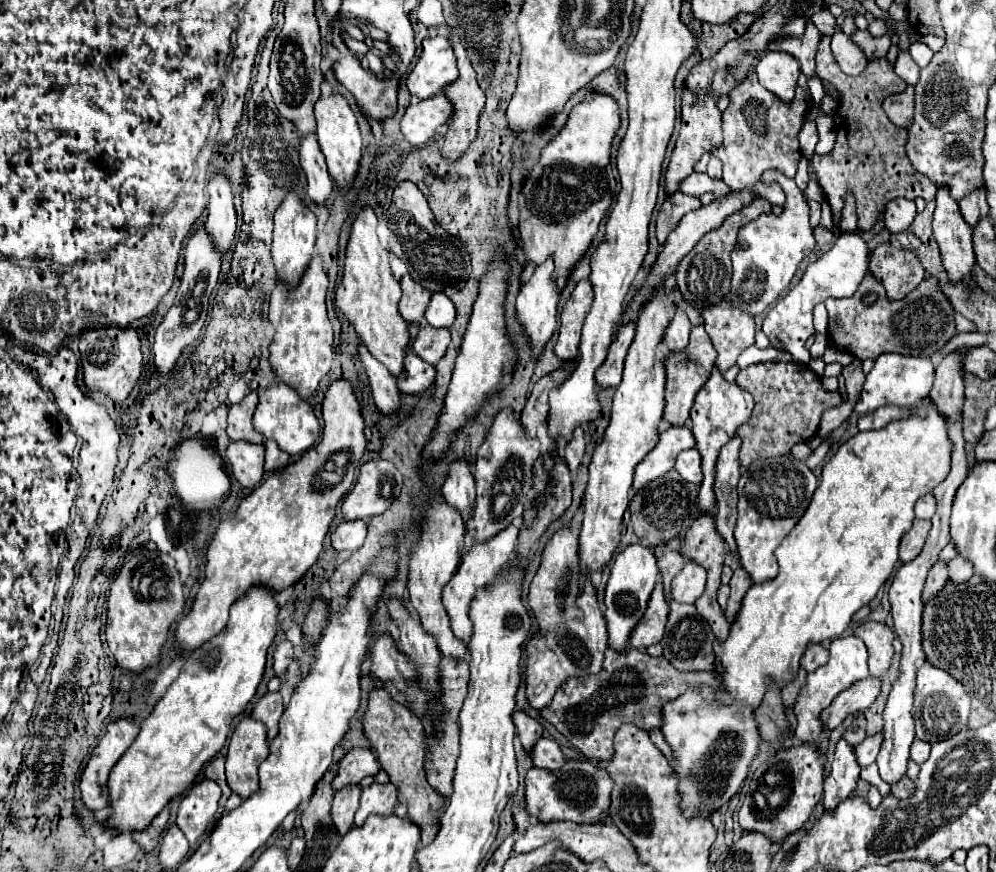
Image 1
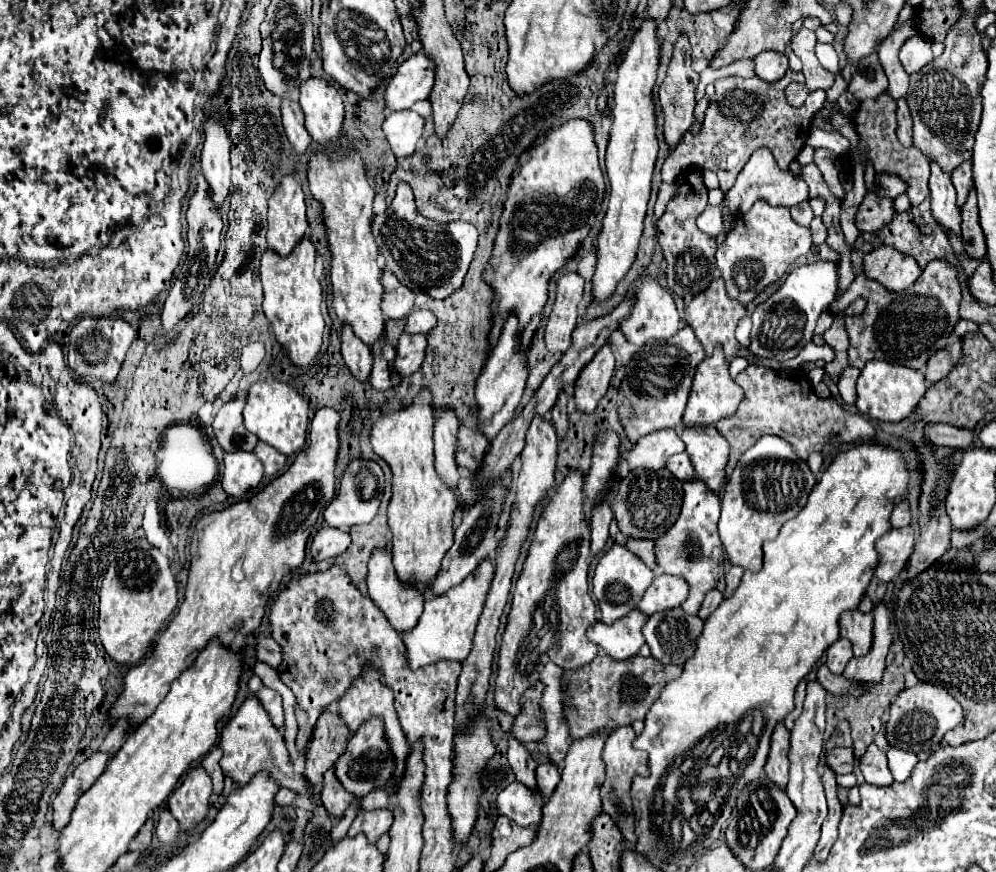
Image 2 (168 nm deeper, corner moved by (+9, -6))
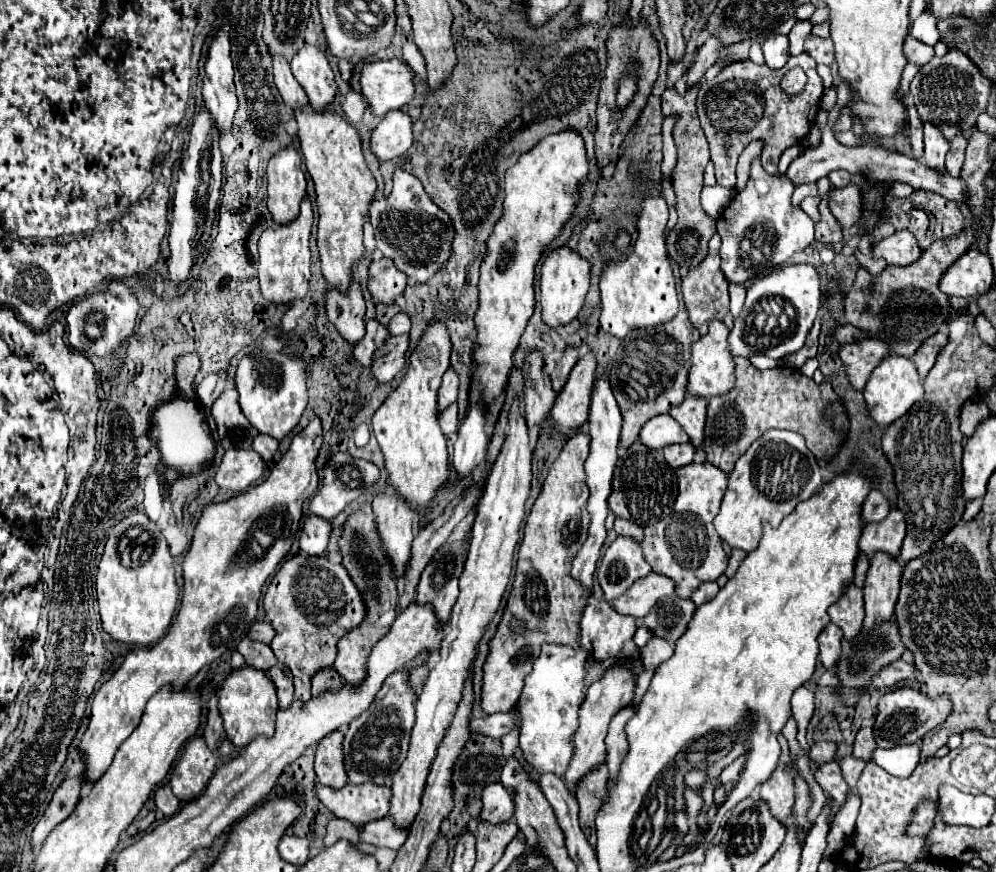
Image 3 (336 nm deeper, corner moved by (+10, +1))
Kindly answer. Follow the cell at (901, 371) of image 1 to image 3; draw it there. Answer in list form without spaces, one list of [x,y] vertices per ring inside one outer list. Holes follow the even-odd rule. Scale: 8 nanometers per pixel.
[[[902,356],[884,358],[874,368],[868,384],[864,386],[866,408],[878,426],[890,426],[894,420],[904,416],[910,410],[910,406],[916,404],[922,396],[924,396],[924,388],[922,388],[922,382],[920,382],[914,362],[910,358],[902,358]]]

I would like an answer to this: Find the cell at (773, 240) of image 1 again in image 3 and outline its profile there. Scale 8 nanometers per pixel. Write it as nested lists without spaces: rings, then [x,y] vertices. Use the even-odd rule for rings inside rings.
[[[760,158],[752,162],[746,188],[736,192],[718,218],[718,236],[722,238],[720,266],[730,282],[744,284],[764,270],[784,264],[794,252],[804,250],[814,240],[814,222],[800,206],[792,204],[792,192],[794,184],[790,178],[784,174],[768,174],[762,168]]]

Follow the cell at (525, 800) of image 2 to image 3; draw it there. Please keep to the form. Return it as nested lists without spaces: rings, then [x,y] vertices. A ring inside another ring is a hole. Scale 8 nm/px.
[[[490,784],[482,790],[482,812],[480,820],[498,824],[508,822],[514,816],[514,800],[502,784]]]

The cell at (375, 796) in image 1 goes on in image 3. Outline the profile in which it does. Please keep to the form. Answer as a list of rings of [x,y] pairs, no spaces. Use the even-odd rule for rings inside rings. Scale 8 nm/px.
[[[390,816],[382,820],[374,820],[364,824],[364,830],[360,832],[360,840],[374,846],[386,846],[390,850],[398,850],[402,844],[398,844],[400,834],[408,834],[408,828],[394,826],[394,820]]]

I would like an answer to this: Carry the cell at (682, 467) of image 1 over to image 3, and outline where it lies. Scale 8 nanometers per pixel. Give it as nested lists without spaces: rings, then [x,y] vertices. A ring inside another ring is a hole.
[[[670,444],[670,446],[662,448],[662,452],[664,452],[666,462],[668,462],[672,468],[686,466],[686,464],[690,464],[692,458],[694,458],[694,446],[692,446],[692,444]]]

